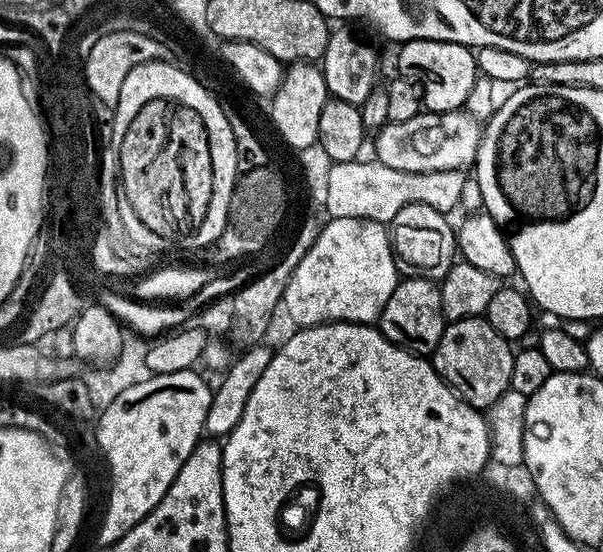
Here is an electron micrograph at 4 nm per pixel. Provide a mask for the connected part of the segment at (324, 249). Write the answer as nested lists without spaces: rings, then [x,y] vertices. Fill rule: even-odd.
[[[330,217],[327,225],[323,224],[318,231],[318,238],[312,243],[312,247],[308,247],[308,251],[304,255],[304,259],[300,259],[300,263],[292,271],[292,275],[288,279],[288,287],[286,293],[282,296],[282,305],[284,313],[295,321],[298,327],[313,327],[316,325],[325,325],[335,321],[349,321],[351,323],[374,323],[382,316],[382,309],[388,303],[388,299],[392,295],[392,291],[396,291],[400,280],[400,274],[396,263],[394,262],[394,249],[390,246],[390,234],[387,226],[381,221],[369,221],[363,217]]]

